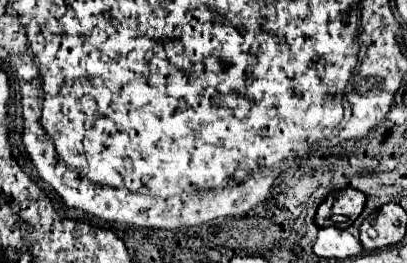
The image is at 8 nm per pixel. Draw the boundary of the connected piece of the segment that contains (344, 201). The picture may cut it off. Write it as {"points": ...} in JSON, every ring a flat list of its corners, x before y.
{"points":[[341,189,341,191,333,191,317,209,317,215,315,215,315,225,317,227,329,227,331,225,331,215,337,213,337,215,347,215,349,221,355,221,363,207,365,207,365,201,367,197,357,191,357,189]]}

